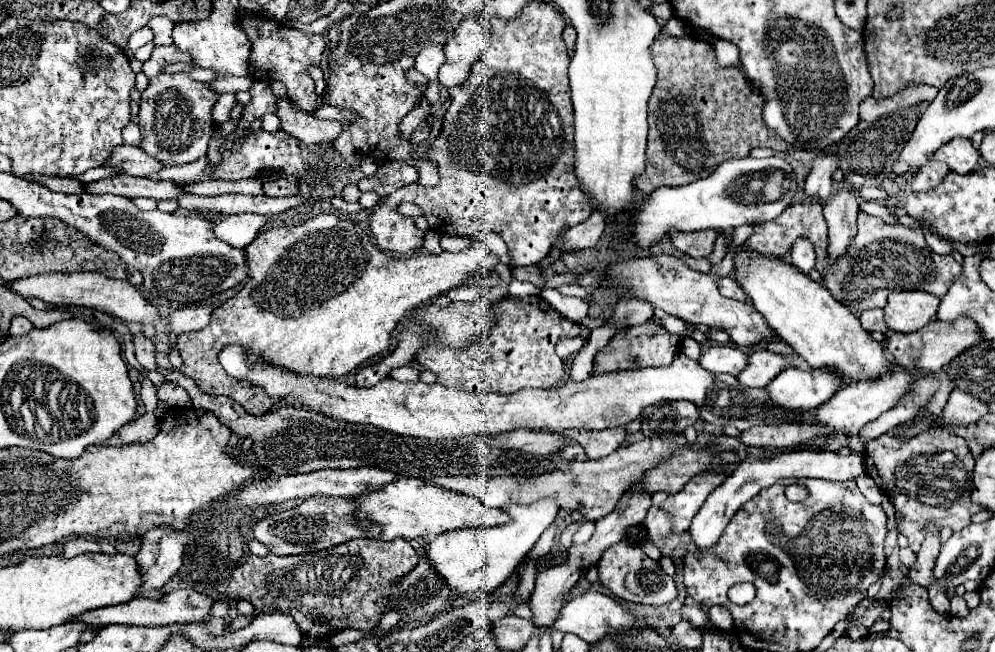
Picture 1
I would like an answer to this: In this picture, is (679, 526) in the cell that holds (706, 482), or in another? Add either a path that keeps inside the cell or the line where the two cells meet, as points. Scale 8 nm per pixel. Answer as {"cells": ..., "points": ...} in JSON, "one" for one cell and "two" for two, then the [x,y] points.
{"cells":"one","points":[[683,512],[679,521]]}

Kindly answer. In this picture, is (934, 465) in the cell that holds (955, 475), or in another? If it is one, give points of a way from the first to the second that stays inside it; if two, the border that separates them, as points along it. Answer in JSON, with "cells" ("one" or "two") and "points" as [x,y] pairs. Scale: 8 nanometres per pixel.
{"cells":"one","points":[[947,473]]}

